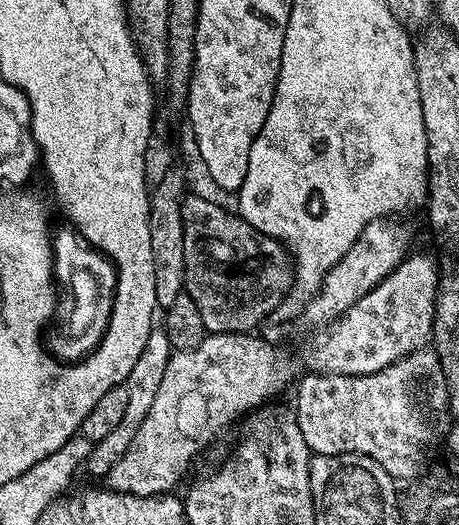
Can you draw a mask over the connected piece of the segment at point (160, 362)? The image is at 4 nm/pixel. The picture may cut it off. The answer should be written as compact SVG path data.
M152 328L149 339L145 339L145 348L142 349L141 356L137 358L137 363L133 363L133 371L129 371L125 382L129 391L129 404L125 410L125 416L113 432L105 435L105 439L92 444L91 454L87 456L85 469L88 469L93 476L99 477L99 479L106 478L107 473L113 471L113 467L117 467L121 455L125 455L125 451L129 451L129 443L133 443L133 435L137 435L137 427L141 427L141 423L145 423L145 415L149 415L149 407L153 407L157 387L161 387L161 379L165 375L165 367L169 367L172 352L166 328Z

